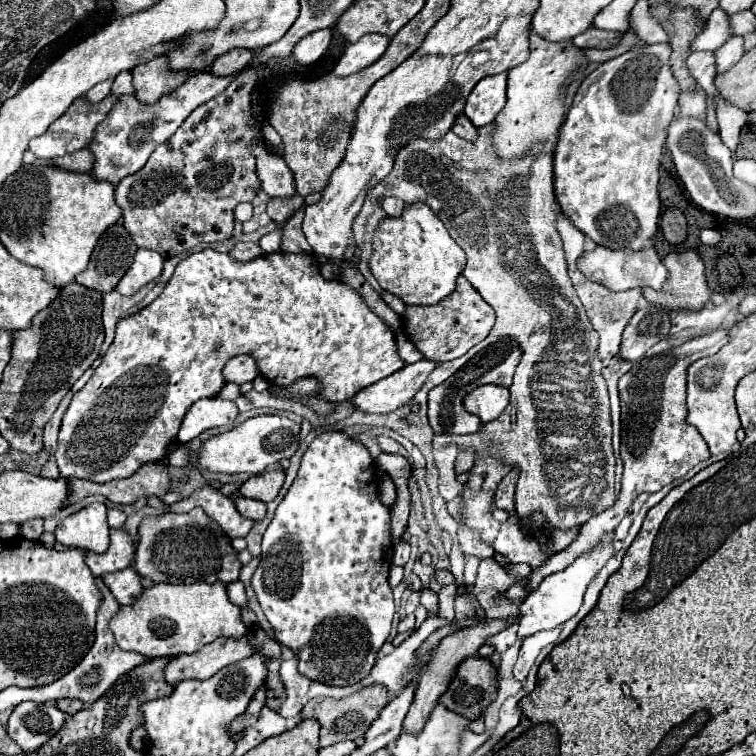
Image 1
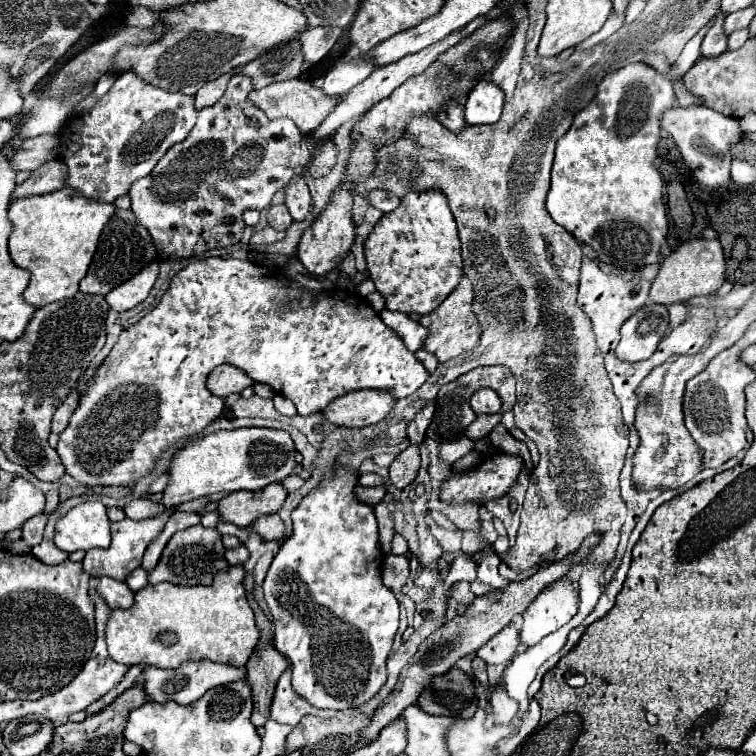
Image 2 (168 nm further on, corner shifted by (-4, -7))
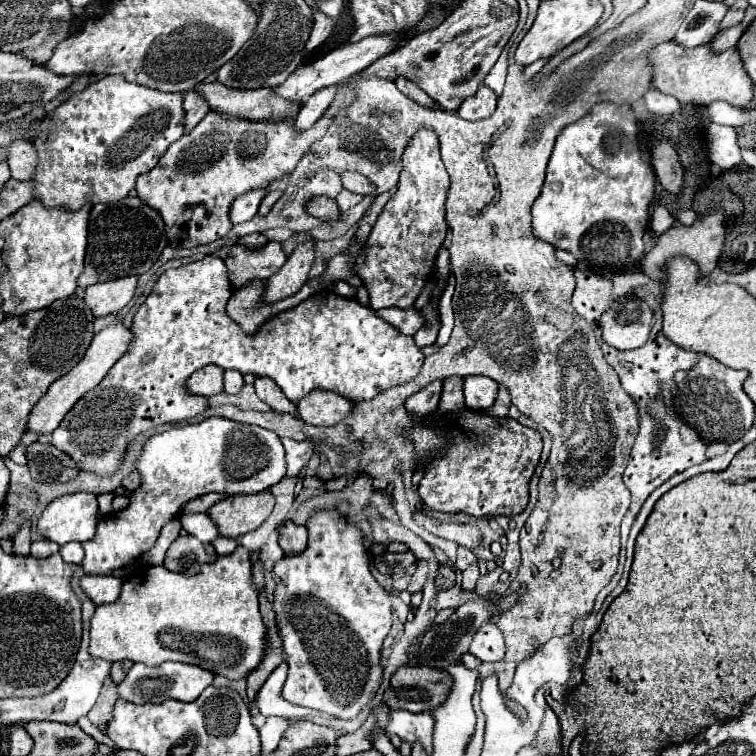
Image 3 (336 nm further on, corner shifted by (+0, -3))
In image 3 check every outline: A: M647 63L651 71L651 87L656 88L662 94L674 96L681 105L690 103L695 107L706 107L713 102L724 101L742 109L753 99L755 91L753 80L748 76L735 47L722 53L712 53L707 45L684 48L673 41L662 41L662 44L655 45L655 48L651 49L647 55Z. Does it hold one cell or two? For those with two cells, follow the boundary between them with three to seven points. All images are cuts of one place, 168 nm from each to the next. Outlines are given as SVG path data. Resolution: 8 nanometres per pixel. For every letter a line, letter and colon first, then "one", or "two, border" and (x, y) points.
A: one

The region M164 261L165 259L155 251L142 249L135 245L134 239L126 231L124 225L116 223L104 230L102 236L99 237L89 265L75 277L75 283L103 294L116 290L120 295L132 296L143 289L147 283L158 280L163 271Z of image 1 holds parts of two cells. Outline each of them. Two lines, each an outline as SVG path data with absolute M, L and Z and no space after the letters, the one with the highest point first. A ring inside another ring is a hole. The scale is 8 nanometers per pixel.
M111 225L99 237L89 265L75 277L75 283L103 294L115 290L118 281L132 266L138 249L124 225Z
M139 248L134 255L132 266L118 281L115 290L123 296L132 296L144 285L158 280L165 259L155 251Z

